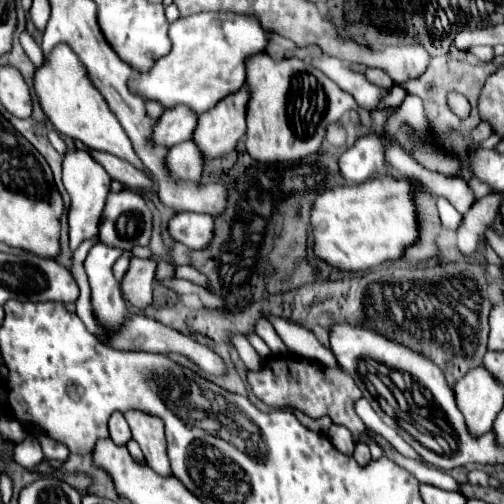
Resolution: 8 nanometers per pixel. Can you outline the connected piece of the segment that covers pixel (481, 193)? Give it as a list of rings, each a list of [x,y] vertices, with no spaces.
[[[477,178],[471,179],[469,181],[469,186],[477,199],[480,199],[492,192],[496,192],[491,186]]]

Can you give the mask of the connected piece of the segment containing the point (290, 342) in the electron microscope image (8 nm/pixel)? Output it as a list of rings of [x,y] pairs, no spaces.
[[[274,318],[270,322],[276,328],[276,332],[280,334],[280,338],[284,340],[284,344],[296,356],[308,358],[308,360],[318,360],[328,368],[340,368],[340,364],[336,364],[336,358],[332,356],[332,352],[326,350],[306,326],[300,326],[300,324],[282,320],[282,318],[278,318],[278,320]]]

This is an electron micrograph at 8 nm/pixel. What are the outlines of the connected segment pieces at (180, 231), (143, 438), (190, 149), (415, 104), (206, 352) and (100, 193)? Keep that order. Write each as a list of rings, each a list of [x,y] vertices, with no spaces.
[[[178,212],[168,222],[168,234],[192,250],[202,250],[212,240],[212,218],[198,212]]]
[[[128,410],[124,416],[132,430],[132,438],[140,444],[144,452],[146,464],[162,476],[170,474],[170,462],[166,456],[166,440],[164,440],[164,422],[158,416],[136,410]]]
[[[192,140],[176,144],[168,150],[168,172],[172,172],[172,180],[190,180],[190,182],[198,182],[200,174],[202,174],[202,156],[196,148],[196,144]]]
[[[414,94],[406,96],[406,100],[392,112],[386,128],[390,132],[396,132],[396,142],[418,162],[428,166],[430,170],[438,170],[442,174],[456,176],[460,168],[464,168],[464,162],[452,156],[446,156],[444,152],[434,150],[428,146],[428,120],[422,110],[422,100]]]
[[[132,316],[126,326],[110,340],[110,346],[114,346],[116,350],[122,350],[122,352],[152,352],[152,354],[182,354],[186,356],[188,360],[192,360],[200,370],[204,370],[206,374],[212,374],[212,376],[222,376],[226,374],[226,362],[216,354],[212,352],[208,346],[202,346],[198,344],[196,340],[192,340],[190,336],[184,336],[182,332],[170,328],[170,326],[164,326],[152,318],[146,318],[146,316]]]
[[[72,150],[66,152],[62,162],[62,182],[66,192],[70,194],[70,206],[68,206],[68,226],[70,226],[70,250],[76,250],[80,242],[94,238],[98,234],[98,222],[102,216],[102,208],[106,202],[106,196],[110,192],[110,174],[92,160],[92,156],[86,150]]]

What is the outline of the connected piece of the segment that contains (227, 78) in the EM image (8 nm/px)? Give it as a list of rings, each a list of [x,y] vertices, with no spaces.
[[[200,12],[188,18],[178,18],[176,22],[170,24],[168,36],[172,42],[170,54],[154,60],[154,66],[148,72],[134,72],[132,92],[144,96],[146,100],[160,102],[164,108],[174,108],[178,104],[188,106],[194,114],[208,112],[224,96],[240,90],[246,80],[246,70],[244,70],[246,56],[254,52],[262,52],[268,44],[268,36],[258,20],[254,20],[252,16],[238,16],[230,12]]]

